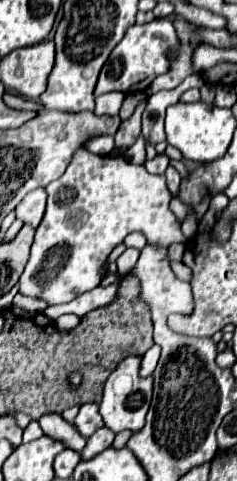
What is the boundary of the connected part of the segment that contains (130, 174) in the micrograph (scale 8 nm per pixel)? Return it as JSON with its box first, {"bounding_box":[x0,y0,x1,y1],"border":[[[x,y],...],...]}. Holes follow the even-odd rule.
{"bounding_box":[21,150,185,304],"border":[[[77,150],[65,170],[65,174],[51,182],[47,188],[47,210],[41,224],[35,230],[35,242],[31,246],[31,258],[21,276],[21,294],[41,298],[49,304],[63,304],[77,298],[91,288],[97,288],[101,282],[101,272],[107,272],[105,260],[113,252],[117,244],[131,232],[143,232],[147,242],[155,246],[171,246],[173,242],[185,244],[185,236],[181,232],[181,222],[169,210],[171,194],[165,186],[165,176],[149,174],[143,166],[135,166],[127,162],[123,156],[95,156]],[[73,242],[73,248],[61,244]]]}

